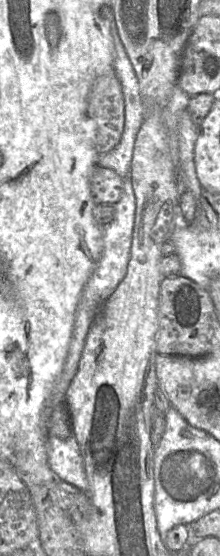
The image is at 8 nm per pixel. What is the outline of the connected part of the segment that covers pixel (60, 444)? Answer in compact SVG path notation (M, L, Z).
M49 436L47 454L50 468L61 480L81 491L88 491L83 457L74 436L66 439Z

